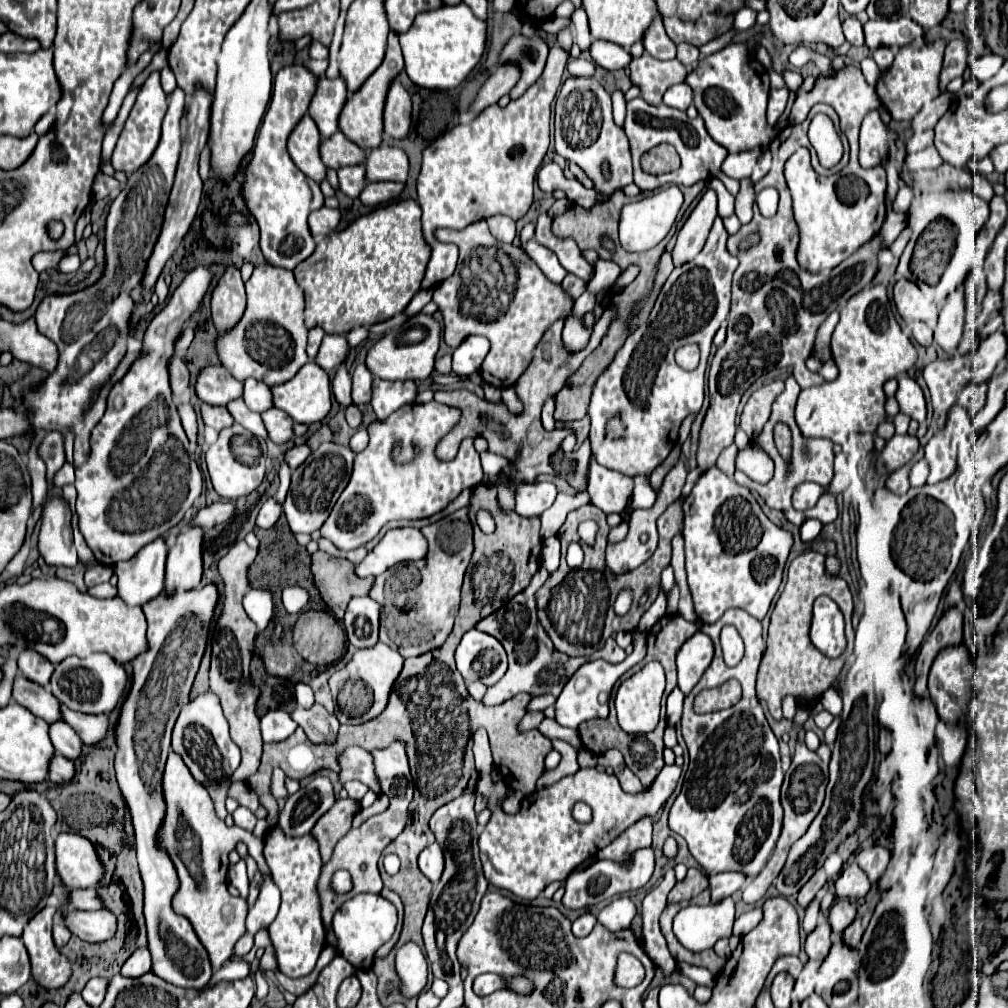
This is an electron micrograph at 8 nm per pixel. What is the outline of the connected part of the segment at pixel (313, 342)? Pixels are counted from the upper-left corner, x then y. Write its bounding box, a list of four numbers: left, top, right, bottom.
[307,328,325,360]

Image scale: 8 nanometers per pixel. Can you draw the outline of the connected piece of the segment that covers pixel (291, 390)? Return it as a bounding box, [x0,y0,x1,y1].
[273,362,331,422]

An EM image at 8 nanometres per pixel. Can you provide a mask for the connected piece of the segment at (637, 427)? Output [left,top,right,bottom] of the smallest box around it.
[589,218,737,476]

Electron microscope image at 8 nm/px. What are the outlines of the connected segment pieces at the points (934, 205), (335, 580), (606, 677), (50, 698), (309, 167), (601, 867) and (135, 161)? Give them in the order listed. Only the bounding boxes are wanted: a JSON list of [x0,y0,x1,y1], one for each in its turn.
[[901,190,989,290],[311,550,375,620],[555,632,649,730],[13,674,63,722],[287,116,327,184],[563,848,655,910],[113,72,167,172]]

